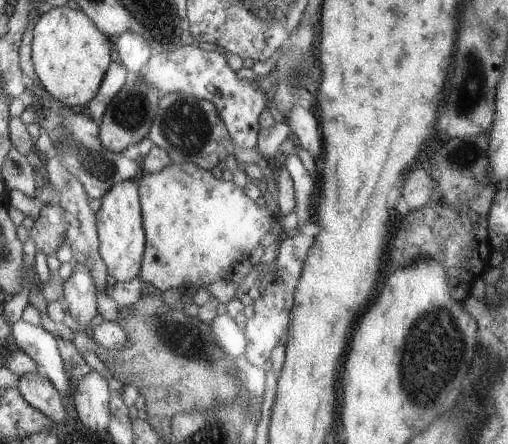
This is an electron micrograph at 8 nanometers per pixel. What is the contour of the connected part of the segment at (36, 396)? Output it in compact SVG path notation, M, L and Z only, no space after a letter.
M40 371L20 376L17 388L27 402L46 415L53 423L61 423L68 417L62 404L61 394L53 383Z

